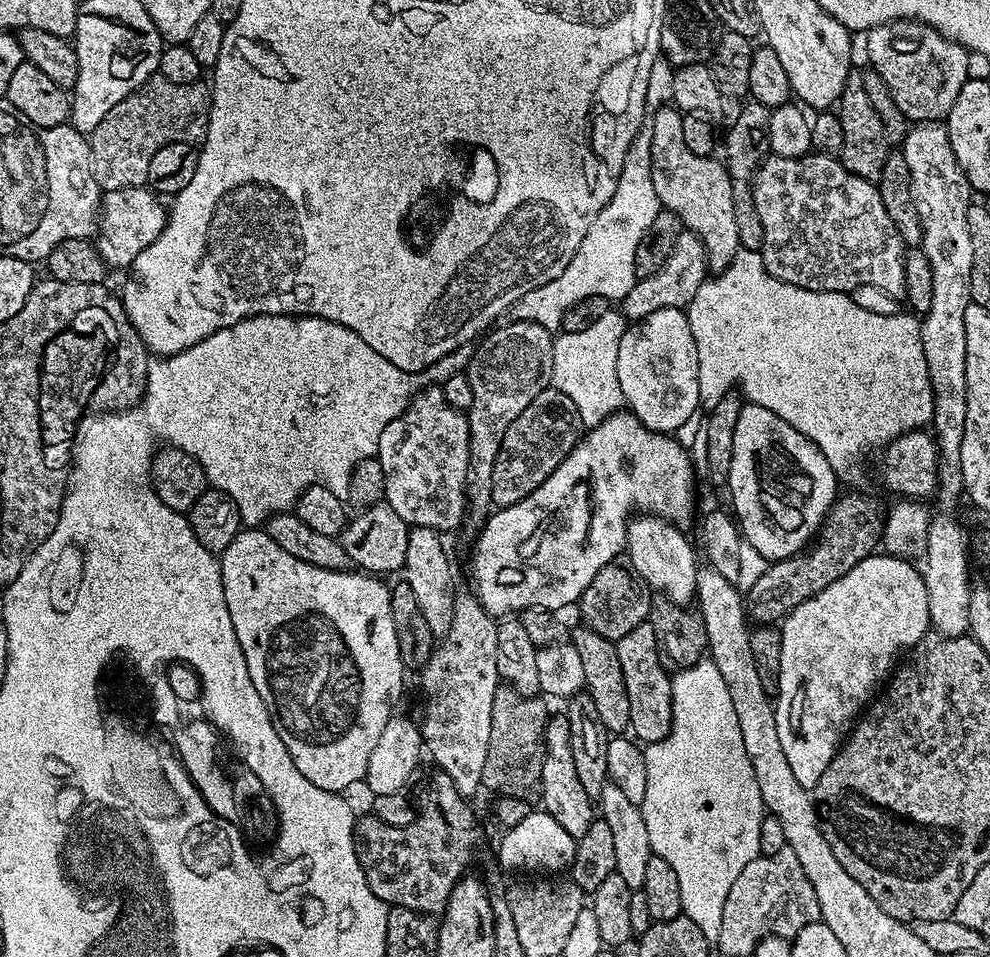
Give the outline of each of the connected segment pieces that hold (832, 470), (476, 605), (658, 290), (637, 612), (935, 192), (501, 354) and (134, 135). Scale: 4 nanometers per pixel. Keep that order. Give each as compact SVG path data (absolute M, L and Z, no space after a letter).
M751 402L745 403L738 414L738 426L734 426L734 462L730 462L730 478L726 485L726 491L732 495L732 505L730 505L730 508L735 515L736 523L740 525L740 535L743 543L754 546L757 554L769 562L784 560L788 556L795 556L797 552L805 551L813 537L819 533L820 525L824 523L824 517L827 516L828 511L838 499L838 491L836 492L838 474L836 478L836 472L837 469L833 464L826 462L822 450L818 450L815 440L807 440L798 430L794 430L794 426L790 422L786 422L782 416L774 414L774 410Z
M464 594L457 595L454 602L454 614L450 622L450 630L445 636L433 647L432 657L426 662L426 666L419 673L420 688L424 691L424 724L419 725L422 737L423 747L432 755L432 760L437 765L439 771L450 774L450 782L454 782L454 786L458 786L458 794L462 794L466 798L472 798L476 791L481 791L484 779L482 778L482 766L486 766L486 750L490 750L490 714L494 710L494 694L497 688L501 687L502 681L498 674L498 630L496 629L497 621L490 615L484 607L480 605L480 601L475 595Z
M681 230L678 234L676 249L662 262L654 274L639 277L636 285L626 294L622 301L622 312L629 321L635 322L654 314L654 310L663 308L687 309L689 302L695 300L698 290L704 287L706 277L709 275L708 251L693 232Z
M613 562L602 566L598 574L594 574L594 582L586 586L586 590L580 596L578 609L583 627L594 630L594 634L602 634L602 638L610 641L618 641L626 638L634 626L645 623L650 614L652 597L654 593L648 583L627 562Z
M916 122L909 127L908 137L904 140L902 151L906 158L906 166L910 166L910 182L912 183L912 200L916 205L918 218L921 224L921 240L919 248L926 254L926 262L930 262L930 275L934 278L934 287L932 287L932 296L930 297L930 310L926 310L922 314L920 320L920 337L922 344L920 351L926 354L926 368L930 374L930 391L934 394L934 414L930 425L931 435L936 442L936 491L934 493L934 501L936 500L936 508L940 512L936 512L930 516L928 520L928 550L923 553L922 571L924 581L926 582L926 598L930 602L930 625L935 631L942 636L962 636L970 629L970 598L972 597L973 581L968 581L968 552L970 556L970 540L964 537L964 528L960 525L960 520L955 516L956 507L960 504L960 496L965 495L964 479L962 478L962 433L966 431L966 310L972 305L972 271L974 270L974 242L970 234L970 226L968 225L968 209L974 203L974 193L970 182L966 178L966 174L962 174L962 168L958 166L958 158L954 158L954 146L950 146L950 134L947 127L940 122Z
M512 320L507 323L493 327L475 345L476 353L466 369L468 381L474 389L474 402L470 402L466 413L472 455L467 493L470 520L476 526L483 525L493 507L492 463L494 458L498 458L498 450L510 422L518 418L518 414L522 414L522 410L526 410L526 406L530 406L530 402L534 402L534 398L538 398L538 394L542 394L542 390L552 382L551 367L554 366L555 348L553 333L534 322Z
M159 74L136 92L131 92L90 134L92 173L104 192L142 188L148 183L150 158L174 142L196 146L201 143L210 122L212 90L207 83L175 84Z

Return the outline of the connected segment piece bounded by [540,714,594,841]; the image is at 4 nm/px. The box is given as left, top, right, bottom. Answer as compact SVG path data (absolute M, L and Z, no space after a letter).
M553 715L544 728L544 761L542 762L542 808L578 841L594 818L594 800L582 790L582 782L574 771L574 754L570 754L570 726L567 715Z

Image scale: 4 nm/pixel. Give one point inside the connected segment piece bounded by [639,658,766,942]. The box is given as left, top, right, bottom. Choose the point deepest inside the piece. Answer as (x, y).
(702, 809)

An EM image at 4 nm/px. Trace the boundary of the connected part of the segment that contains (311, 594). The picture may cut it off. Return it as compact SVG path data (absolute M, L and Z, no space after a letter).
M245 527L226 546L224 552L219 553L220 573L222 574L222 590L226 594L226 606L230 610L230 622L234 622L234 634L238 634L242 654L250 670L250 682L258 694L262 694L262 702L266 702L266 710L274 722L274 730L278 730L278 738L286 742L286 750L290 750L290 758L294 758L294 766L308 781L314 782L327 792L347 793L347 788L352 788L363 781L370 756L374 754L374 746L378 746L378 738L382 730L386 730L386 722L392 719L394 709L392 700L400 696L404 688L404 675L406 669L402 658L398 654L398 634L394 634L394 614L390 608L392 593L389 585L379 575L365 574L360 570L345 570L335 572L329 568L310 566L310 562L302 562L291 554L286 554L274 538L268 536L267 531Z

